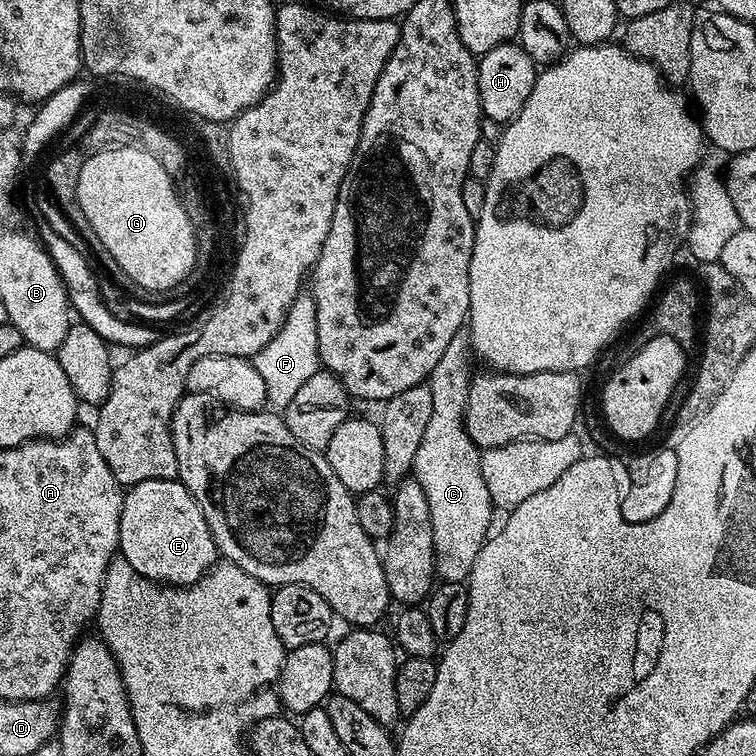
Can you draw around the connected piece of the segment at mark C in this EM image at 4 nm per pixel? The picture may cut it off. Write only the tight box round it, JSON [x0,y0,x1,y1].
[411,330,493,584]

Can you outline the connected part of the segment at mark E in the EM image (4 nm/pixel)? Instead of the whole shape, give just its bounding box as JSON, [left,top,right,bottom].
[118,479,218,586]

